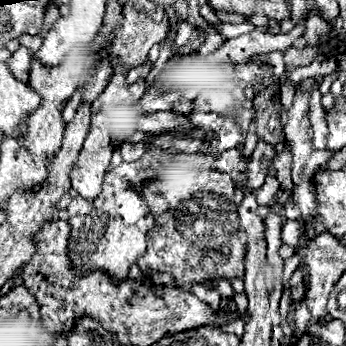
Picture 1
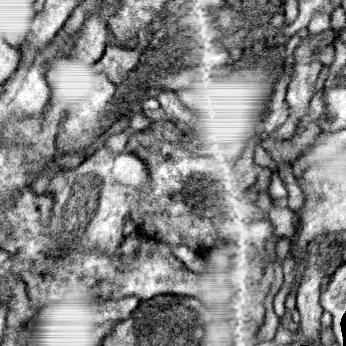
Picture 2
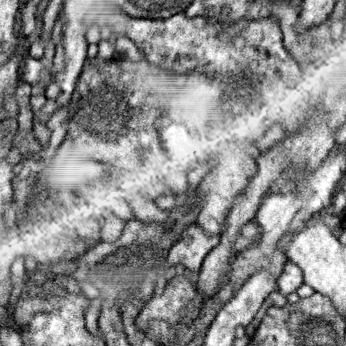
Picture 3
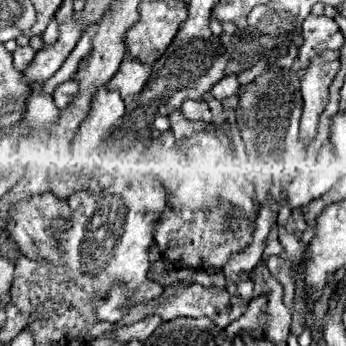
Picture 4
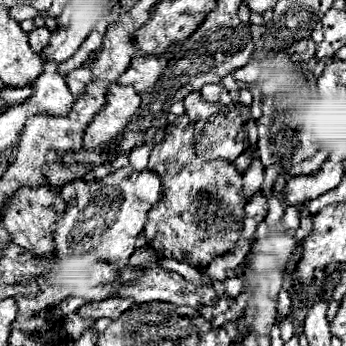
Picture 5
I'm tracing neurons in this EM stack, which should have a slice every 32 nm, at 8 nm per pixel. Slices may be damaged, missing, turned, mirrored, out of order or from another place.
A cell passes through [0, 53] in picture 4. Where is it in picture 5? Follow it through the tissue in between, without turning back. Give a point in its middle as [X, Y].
[3, 47]

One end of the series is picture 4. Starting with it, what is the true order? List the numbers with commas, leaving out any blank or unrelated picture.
4, 5, 2, 3, 1

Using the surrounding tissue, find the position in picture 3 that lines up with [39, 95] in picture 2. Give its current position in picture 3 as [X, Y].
[269, 215]

